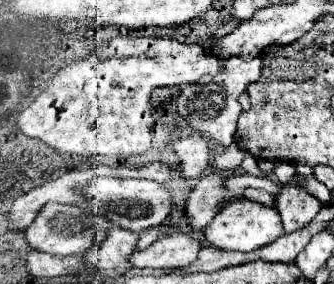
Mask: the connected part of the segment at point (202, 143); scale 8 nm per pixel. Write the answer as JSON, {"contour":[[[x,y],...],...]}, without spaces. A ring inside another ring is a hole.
{"contour":[[[192,133],[188,137],[182,137],[176,147],[174,153],[178,157],[178,167],[180,167],[180,175],[182,177],[200,177],[212,163],[214,159],[214,151],[208,143],[208,139],[204,139],[198,133]]]}

